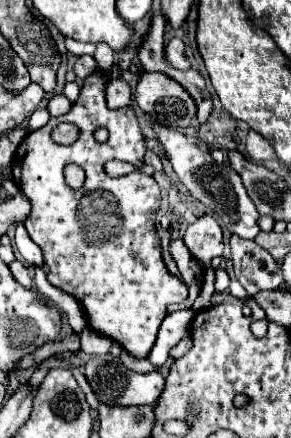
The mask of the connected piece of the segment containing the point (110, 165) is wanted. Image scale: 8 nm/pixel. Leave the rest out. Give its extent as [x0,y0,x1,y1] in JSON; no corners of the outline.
[104,159,133,178]

